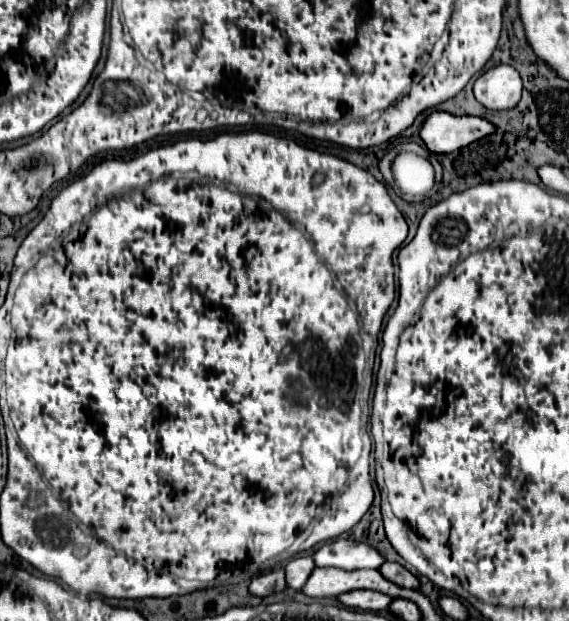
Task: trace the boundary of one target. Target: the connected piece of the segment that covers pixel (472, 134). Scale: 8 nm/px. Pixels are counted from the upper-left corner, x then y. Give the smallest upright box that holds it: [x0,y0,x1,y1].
[420,111,494,153]

